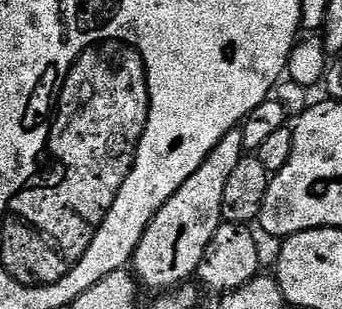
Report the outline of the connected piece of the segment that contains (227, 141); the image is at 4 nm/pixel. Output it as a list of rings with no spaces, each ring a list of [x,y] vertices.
[[[239,135],[224,137],[209,152],[199,170],[154,215],[140,237],[131,262],[136,278],[143,285],[145,283],[152,291],[164,291],[188,282],[196,274],[206,247],[223,224],[224,188],[244,155],[245,148]]]

